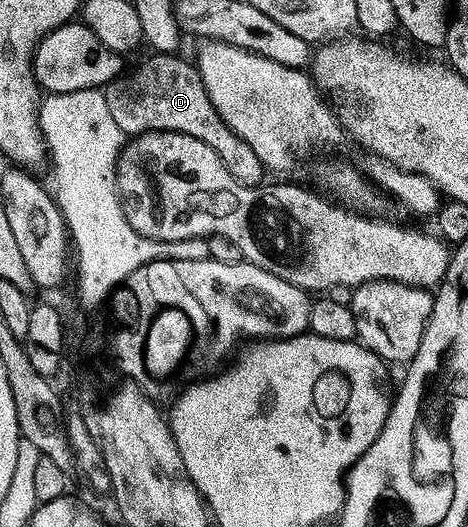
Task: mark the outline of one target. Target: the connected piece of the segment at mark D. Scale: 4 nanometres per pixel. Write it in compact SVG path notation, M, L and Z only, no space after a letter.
M154 52L149 56L151 58L144 59L135 70L127 69L104 87L108 112L112 114L112 120L120 124L123 134L133 136L149 130L167 130L196 136L196 140L204 140L204 144L208 144L208 148L220 156L228 172L232 172L240 184L263 185L264 168L256 152L252 152L252 148L248 148L248 144L244 144L244 140L240 140L240 136L236 136L236 132L224 124L212 100L208 100L208 92L198 74L197 65L178 58L177 53Z

